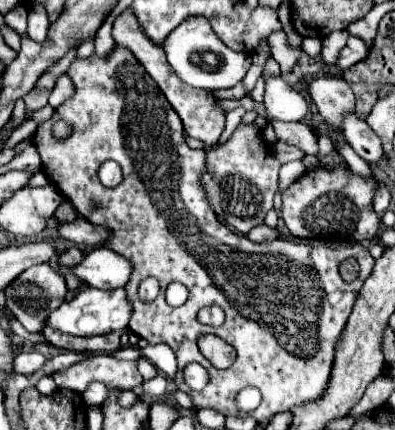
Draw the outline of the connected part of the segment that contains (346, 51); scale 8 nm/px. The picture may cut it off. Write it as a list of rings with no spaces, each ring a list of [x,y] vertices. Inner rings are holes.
[[[350,35],[346,47],[342,49],[342,53],[340,53],[340,57],[338,57],[336,67],[338,67],[340,71],[344,71],[344,69],[352,67],[354,63],[362,61],[366,55],[368,55],[368,45],[366,45],[366,41],[360,39],[360,37],[356,37],[356,35]]]

